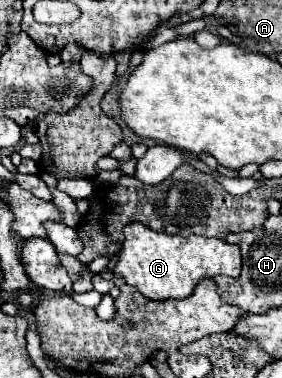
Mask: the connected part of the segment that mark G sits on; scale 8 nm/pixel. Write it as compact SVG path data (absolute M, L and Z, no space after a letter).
M128 223L124 227L124 243L118 251L118 263L114 267L114 275L122 277L128 285L136 287L146 299L162 301L162 299L182 299L194 291L194 287L204 277L226 275L240 277L240 249L238 245L230 245L222 239L210 237L176 237L166 233L154 233L150 227L142 223Z

